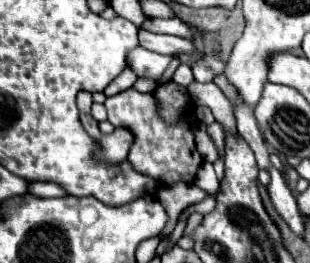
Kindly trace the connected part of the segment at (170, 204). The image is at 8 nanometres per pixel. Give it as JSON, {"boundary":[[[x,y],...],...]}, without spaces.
{"boundary":[[[174,184],[174,186],[162,186],[158,188],[158,200],[162,202],[164,210],[168,212],[170,216],[170,222],[166,224],[166,232],[172,232],[174,226],[176,226],[176,218],[178,214],[188,208],[190,204],[196,204],[196,202],[202,202],[206,196],[210,196],[208,192],[204,192],[202,188],[198,186],[186,186],[186,184]]]}

